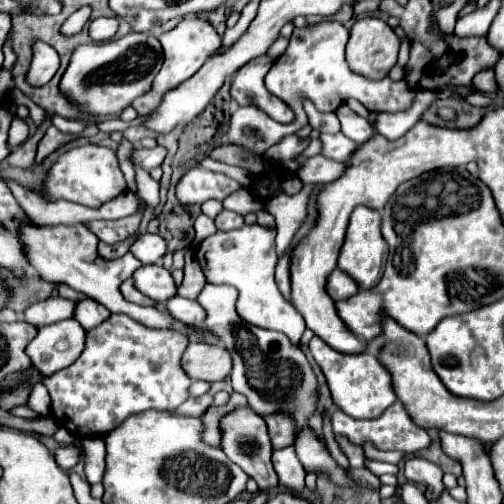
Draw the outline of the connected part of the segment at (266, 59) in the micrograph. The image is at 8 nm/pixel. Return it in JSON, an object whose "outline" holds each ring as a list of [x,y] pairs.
{"outline":[[[261,55],[261,57],[247,61],[247,65],[235,73],[231,93],[239,105],[257,105],[269,117],[279,121],[279,103],[283,101],[271,95],[263,83],[267,71],[273,67],[275,61],[277,59],[269,55]]]}

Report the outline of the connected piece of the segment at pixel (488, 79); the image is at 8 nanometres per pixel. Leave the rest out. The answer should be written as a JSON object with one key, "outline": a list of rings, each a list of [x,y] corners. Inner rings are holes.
{"outline":[[[483,69],[475,75],[473,79],[473,87],[481,93],[493,93],[495,91],[495,77],[493,77],[493,69]]]}

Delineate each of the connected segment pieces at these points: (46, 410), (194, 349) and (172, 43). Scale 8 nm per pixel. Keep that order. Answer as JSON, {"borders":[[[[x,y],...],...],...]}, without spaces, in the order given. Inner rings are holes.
{"borders":[[[[38,383],[33,387],[27,406],[42,415],[48,415],[50,413],[50,396],[47,388],[42,383]]],[[[191,343],[183,357],[183,369],[189,377],[203,381],[223,381],[233,367],[231,353],[221,345]]],[[[183,17],[183,19],[177,23],[177,27],[171,29],[171,31],[167,31],[167,33],[163,33],[163,35],[159,37],[159,41],[161,41],[161,45],[163,45],[165,61],[163,61],[163,67],[161,67],[161,71],[157,73],[155,81],[153,81],[153,87],[151,87],[145,95],[141,95],[141,97],[137,97],[137,99],[133,101],[133,107],[139,111],[139,115],[147,115],[147,113],[151,113],[153,109],[157,109],[157,105],[159,105],[161,99],[163,99],[163,95],[165,95],[167,91],[175,89],[177,85],[181,85],[183,81],[187,81],[189,77],[193,77],[193,75],[203,67],[203,63],[209,59],[209,55],[221,45],[219,33],[217,33],[215,27],[213,27],[207,19],[203,19],[203,17]]]]}

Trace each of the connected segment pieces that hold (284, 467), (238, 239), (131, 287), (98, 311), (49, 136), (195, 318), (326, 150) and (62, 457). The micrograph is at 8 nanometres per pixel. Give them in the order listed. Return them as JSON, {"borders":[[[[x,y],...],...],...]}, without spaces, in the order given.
{"borders":[[[[293,445],[273,451],[273,465],[279,475],[279,483],[285,489],[297,493],[305,487],[305,469],[303,469]]],[[[243,225],[235,231],[217,231],[215,235],[207,237],[199,249],[195,251],[195,257],[207,277],[207,283],[215,285],[233,285],[239,291],[237,301],[237,313],[241,319],[263,327],[271,331],[279,331],[289,337],[291,343],[299,343],[305,321],[301,313],[283,299],[281,291],[275,283],[275,265],[277,265],[277,253],[275,253],[275,231],[265,229],[261,225]]],[[[133,279],[123,281],[123,283],[121,283],[121,287],[119,287],[119,291],[121,291],[121,295],[123,295],[127,301],[133,301],[133,303],[137,303],[137,305],[155,305],[155,301],[153,301],[153,299],[145,297],[145,295],[135,287]]],[[[85,297],[83,301],[77,303],[77,313],[75,313],[75,319],[81,321],[81,325],[89,331],[89,329],[95,329],[97,325],[101,325],[105,319],[111,317],[111,311],[107,307],[103,307],[101,303],[97,303],[95,299],[89,299]]],[[[49,127],[47,133],[45,133],[45,137],[43,137],[41,143],[39,143],[39,149],[37,149],[37,161],[43,161],[49,153],[53,153],[57,147],[65,145],[65,143],[71,141],[71,139],[73,139],[71,135],[65,135],[65,133],[57,131],[55,127]]],[[[173,297],[173,301],[165,301],[165,307],[175,319],[179,319],[183,323],[189,323],[189,325],[203,325],[205,323],[207,313],[197,301]]],[[[323,133],[321,141],[323,141],[323,155],[333,157],[337,161],[349,161],[359,147],[359,143],[347,139],[343,133],[335,133],[335,135]]],[[[75,445],[59,447],[59,449],[55,451],[55,459],[57,459],[57,463],[59,463],[59,465],[63,465],[63,469],[65,469],[65,471],[73,469],[73,467],[79,463],[81,455],[83,455],[83,451],[81,451],[79,447],[75,447]]]]}

